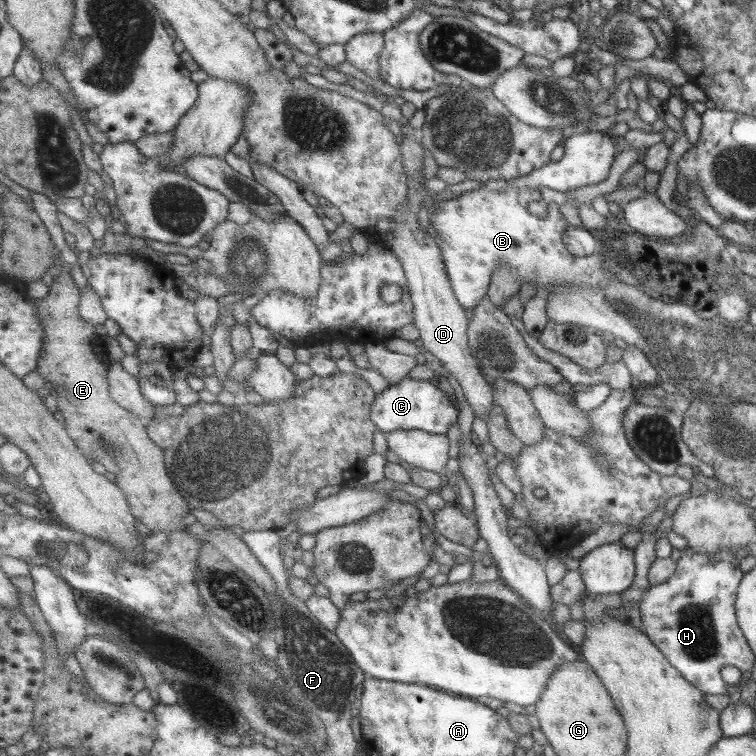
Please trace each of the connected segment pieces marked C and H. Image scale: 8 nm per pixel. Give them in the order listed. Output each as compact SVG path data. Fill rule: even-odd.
M403 377L394 385L389 385L375 395L370 403L370 419L383 433L401 430L424 430L431 434L445 435L447 428L457 420L458 407L456 403L445 395L429 380L411 379Z
M687 546L682 551L680 558L676 560L676 569L673 574L661 584L650 585L639 601L640 620L644 626L645 635L665 656L669 665L673 666L689 685L697 688L701 693L730 695L733 692L740 692L749 682L755 656L751 653L738 627L734 613L736 590L742 577L738 560L735 559L735 550L721 549L713 554L707 554L695 552ZM726 665L731 665L740 672L741 678L737 684L725 684L721 679L719 671Z

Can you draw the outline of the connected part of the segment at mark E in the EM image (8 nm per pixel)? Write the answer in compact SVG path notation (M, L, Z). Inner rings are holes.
M67 269L49 288L45 298L35 299L39 319L46 331L42 354L36 372L40 372L56 393L57 405L66 429L85 456L104 465L115 475L115 481L126 493L132 512L152 532L187 532L185 516L193 508L182 495L166 465L166 456L148 433L148 424L134 412L123 408L111 396L108 377L110 361L104 337L95 332L95 325L87 322L79 312L82 289L75 284Z

